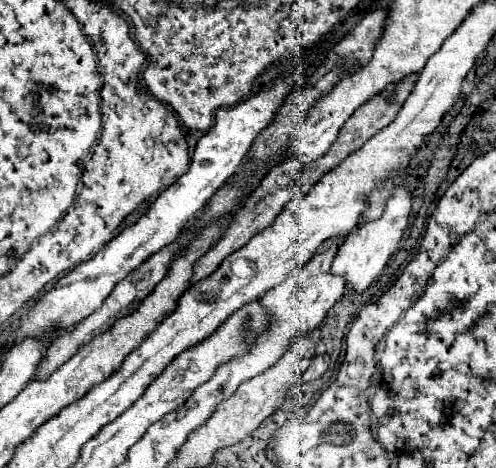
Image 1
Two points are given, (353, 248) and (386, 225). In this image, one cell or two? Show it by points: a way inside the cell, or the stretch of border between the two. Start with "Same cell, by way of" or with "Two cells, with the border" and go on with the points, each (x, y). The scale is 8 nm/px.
Same cell, by way of (356, 249)

